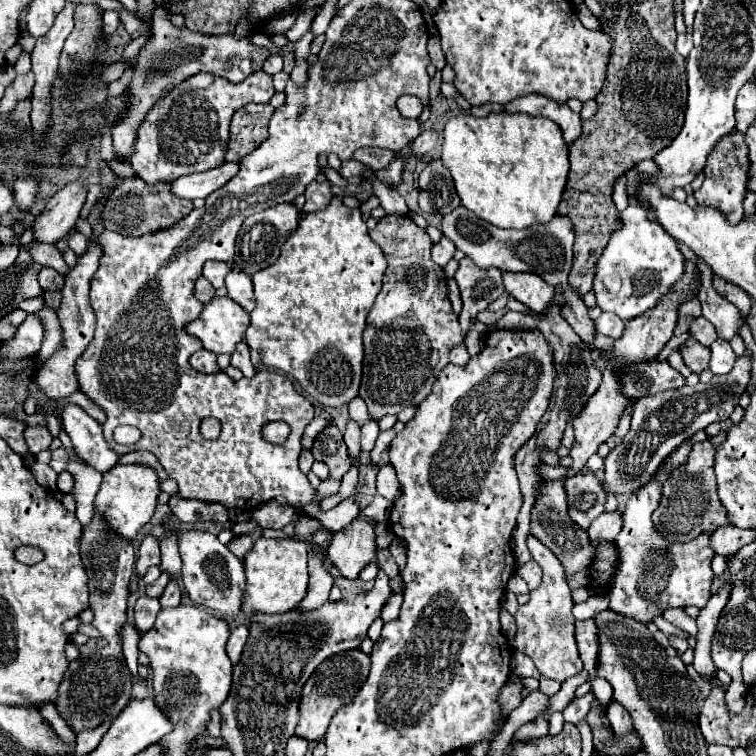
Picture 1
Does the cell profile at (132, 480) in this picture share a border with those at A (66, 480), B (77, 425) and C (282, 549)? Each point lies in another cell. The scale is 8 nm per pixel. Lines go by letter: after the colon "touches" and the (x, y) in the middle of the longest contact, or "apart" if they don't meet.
A: apart
B: touches (111, 468)
C: apart

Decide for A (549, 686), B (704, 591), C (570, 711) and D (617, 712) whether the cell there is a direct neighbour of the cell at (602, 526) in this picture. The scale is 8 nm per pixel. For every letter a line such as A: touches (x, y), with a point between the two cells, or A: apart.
A: apart
B: touches (621, 528)
C: apart
D: apart

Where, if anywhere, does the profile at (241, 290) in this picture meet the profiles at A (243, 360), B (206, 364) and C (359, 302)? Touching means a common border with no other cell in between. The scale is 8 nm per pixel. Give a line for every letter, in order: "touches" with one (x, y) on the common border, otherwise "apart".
A: apart
B: apart
C: touches (253, 294)

